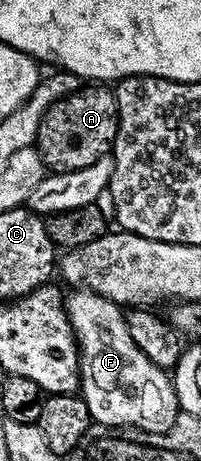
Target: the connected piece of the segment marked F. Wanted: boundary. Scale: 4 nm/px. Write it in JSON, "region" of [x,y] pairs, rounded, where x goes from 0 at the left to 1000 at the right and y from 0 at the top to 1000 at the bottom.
{"region":[[[418,625],[358,636],[318,649],[323,681],[393,753],[393,855],[423,866],[448,909],[488,924],[831,939],[891,896],[856,818],[692,764],[652,720],[632,720],[627,675],[607,666]]]}

